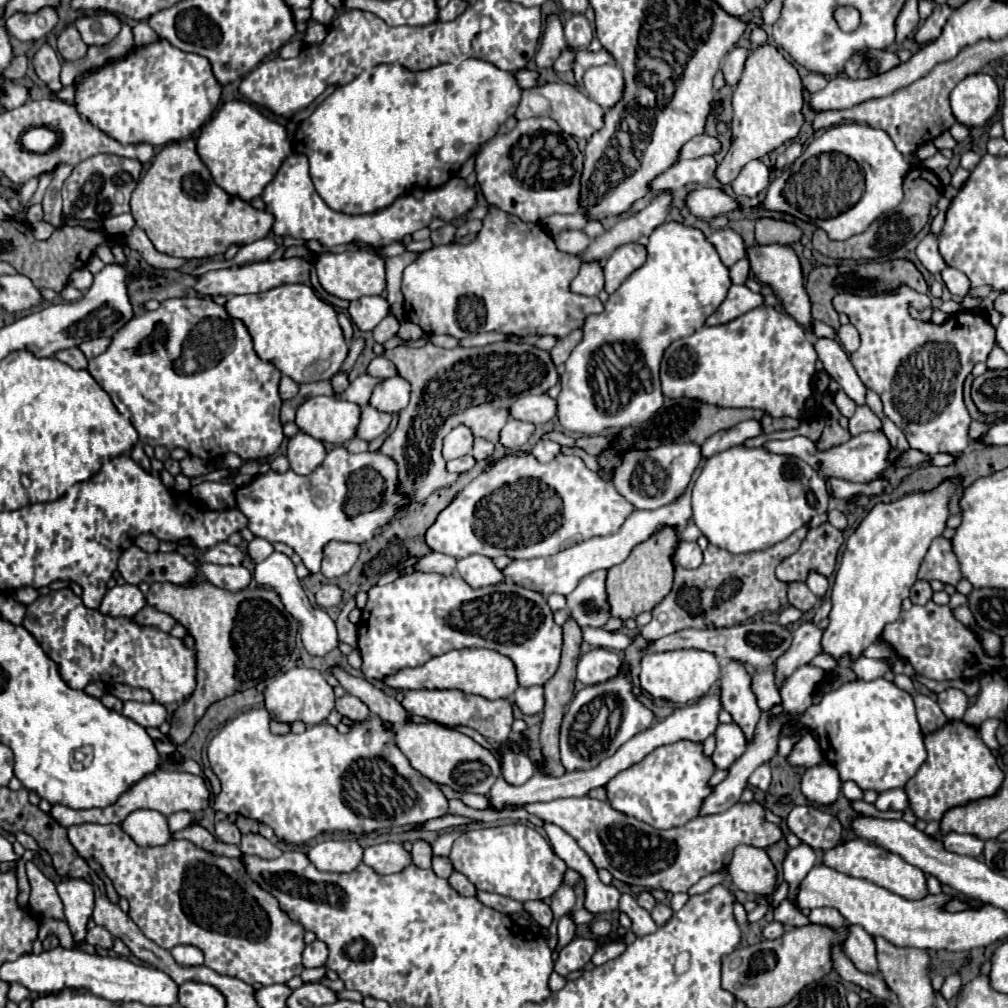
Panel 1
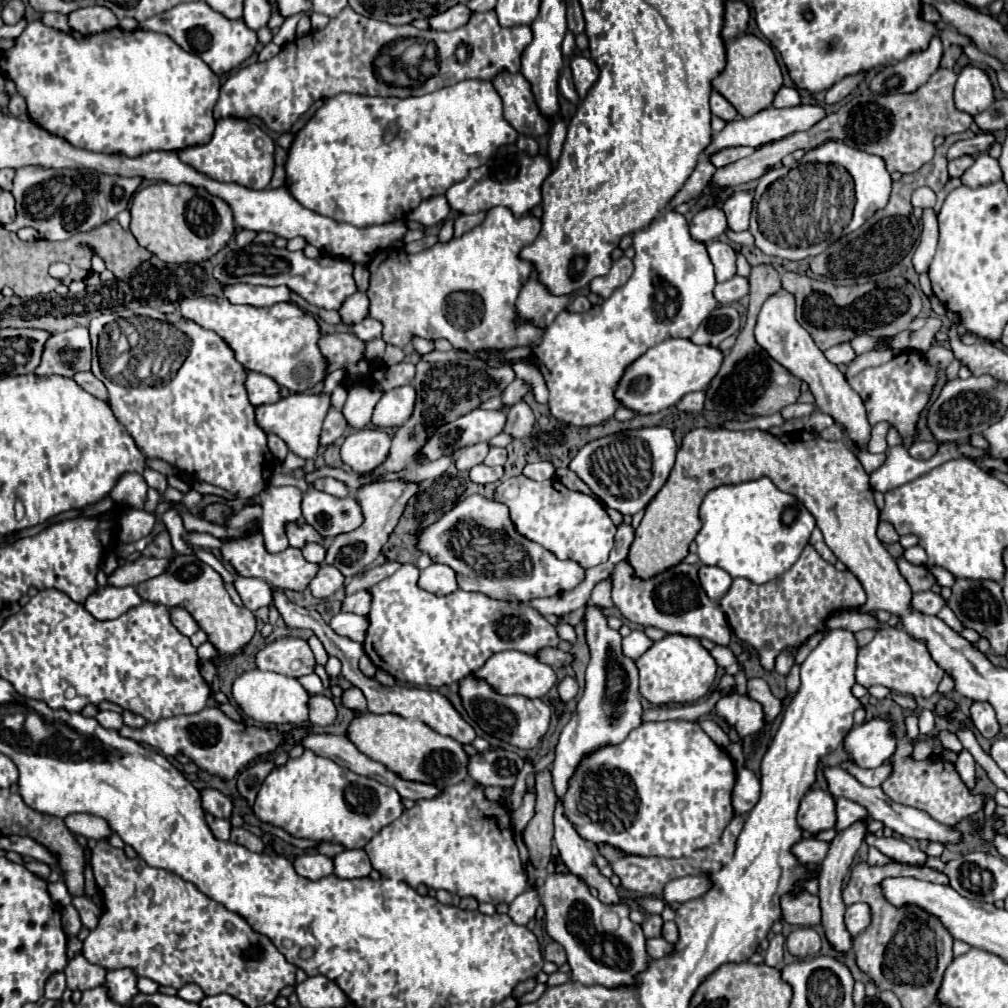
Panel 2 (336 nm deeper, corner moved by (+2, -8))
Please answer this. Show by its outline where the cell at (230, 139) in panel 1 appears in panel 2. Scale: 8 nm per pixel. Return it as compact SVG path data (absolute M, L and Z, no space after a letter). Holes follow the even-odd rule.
M220 118L216 122L214 136L208 144L184 148L178 152L178 156L184 164L196 168L198 172L206 174L212 180L236 182L252 190L264 190L270 184L274 172L274 150L276 150L274 140L250 120Z

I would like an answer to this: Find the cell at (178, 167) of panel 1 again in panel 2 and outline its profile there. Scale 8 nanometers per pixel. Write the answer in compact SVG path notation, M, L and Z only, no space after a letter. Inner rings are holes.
M150 184L134 194L130 212L130 232L138 244L168 264L208 260L222 250L236 232L230 206L218 196L210 196L204 188L192 188L188 184Z

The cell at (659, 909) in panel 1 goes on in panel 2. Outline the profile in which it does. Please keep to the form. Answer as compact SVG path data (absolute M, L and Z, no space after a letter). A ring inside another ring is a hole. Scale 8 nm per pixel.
M664 922L662 926L662 938L670 944L676 944L678 942L678 926L674 922Z

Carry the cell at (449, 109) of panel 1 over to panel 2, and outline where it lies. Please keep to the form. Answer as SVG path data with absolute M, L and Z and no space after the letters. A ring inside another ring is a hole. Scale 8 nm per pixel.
M462 80L462 82L454 84L454 86L446 86L446 88L440 88L436 92L424 94L424 96L408 96L408 98L336 94L336 96L328 98L316 110L316 114L308 120L308 124L296 134L296 138L294 138L294 142L292 142L290 150L288 150L288 160L286 160L286 188L290 190L290 194L304 208L308 208L312 212L318 212L322 216L334 218L338 222L348 222L352 226L374 226L374 224L386 224L386 222L394 222L394 220L404 220L420 202L424 202L424 200L428 200L432 196L444 194L452 184L456 184L458 180L464 180L468 176L468 170L486 164L500 146L516 142L516 136L518 136L518 132L504 118L500 94L492 86L492 82L484 82L484 80Z

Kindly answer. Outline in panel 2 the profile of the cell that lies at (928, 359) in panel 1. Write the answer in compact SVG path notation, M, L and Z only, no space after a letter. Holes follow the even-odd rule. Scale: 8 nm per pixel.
M904 350L896 354L890 362L876 366L876 368L866 368L858 376L848 378L848 384L852 390L862 398L866 412L868 412L868 422L874 426L878 422L888 422L892 424L906 448L910 448L918 440L918 420L922 410L928 406L932 398L932 388L938 382L938 368L926 362L924 354L916 350Z

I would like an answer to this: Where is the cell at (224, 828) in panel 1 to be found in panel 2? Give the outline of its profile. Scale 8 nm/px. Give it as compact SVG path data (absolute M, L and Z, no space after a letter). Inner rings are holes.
M206 814L206 822L208 822L212 834L214 834L218 840L228 840L228 838L230 838L230 828L232 828L232 826L230 826L230 820L226 820L226 818L216 818L216 816Z

